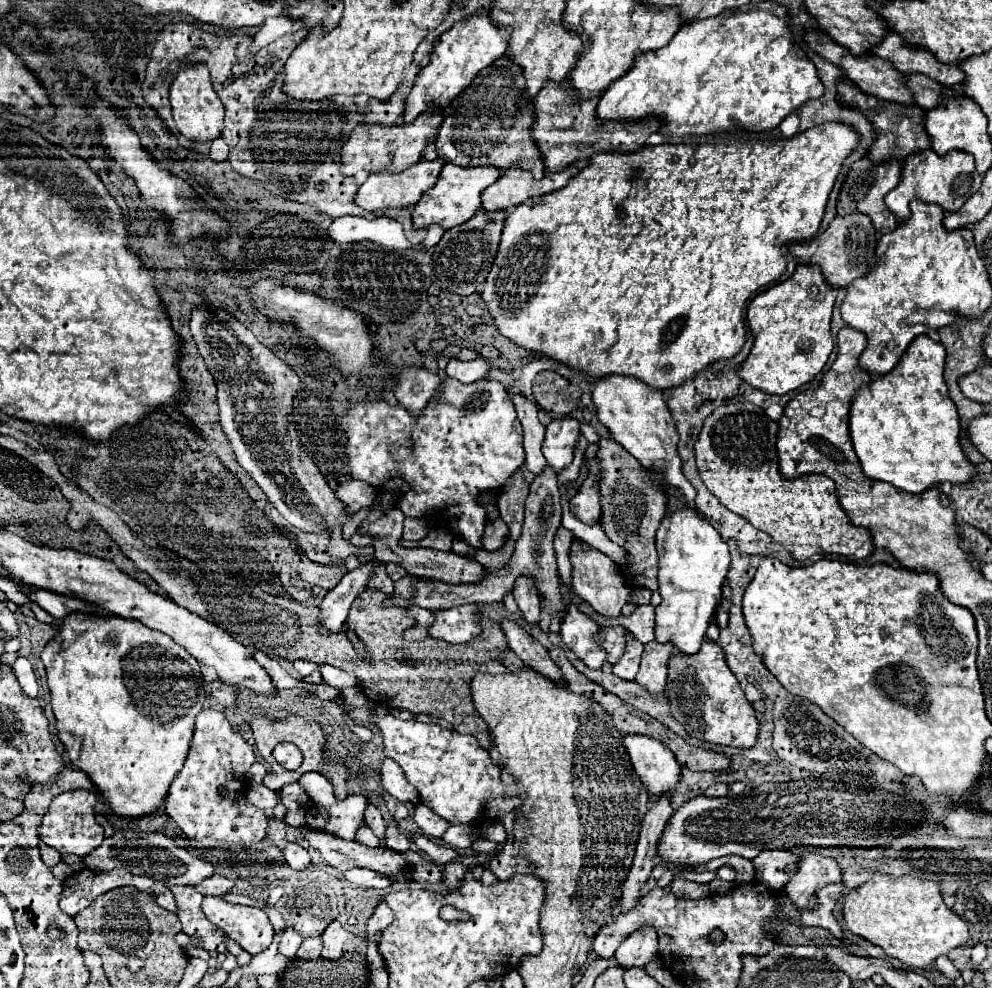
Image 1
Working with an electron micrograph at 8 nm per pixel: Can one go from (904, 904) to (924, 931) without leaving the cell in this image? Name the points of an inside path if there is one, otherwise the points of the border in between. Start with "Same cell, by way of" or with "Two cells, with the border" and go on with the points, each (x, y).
Same cell, by way of (918, 930)

